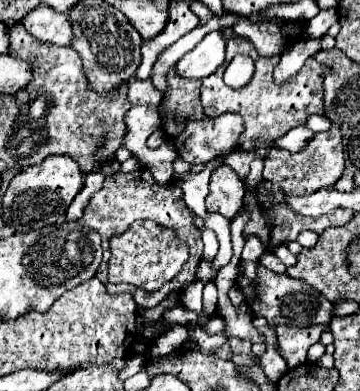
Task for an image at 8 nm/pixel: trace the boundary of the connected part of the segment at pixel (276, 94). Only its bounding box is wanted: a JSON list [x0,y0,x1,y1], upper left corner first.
[201,39,325,151]

